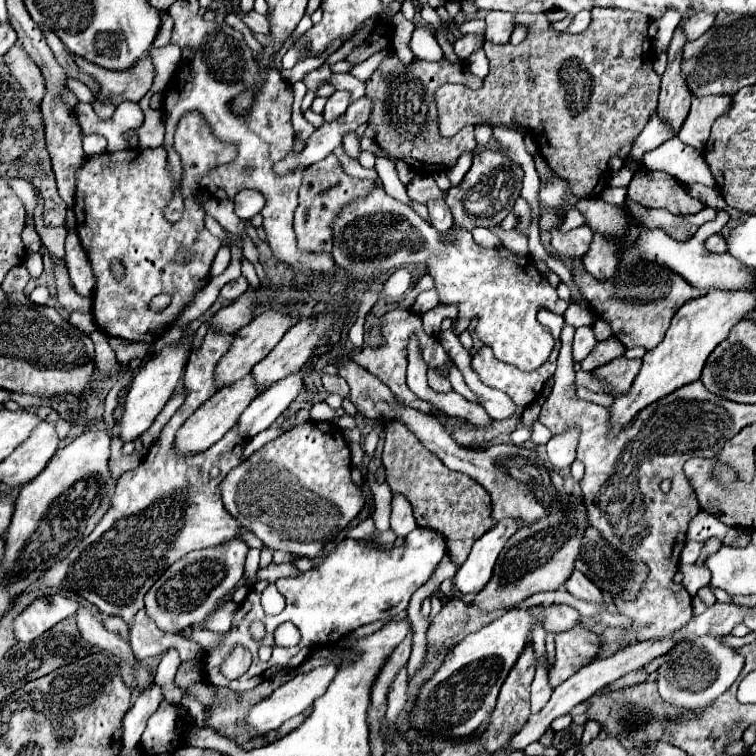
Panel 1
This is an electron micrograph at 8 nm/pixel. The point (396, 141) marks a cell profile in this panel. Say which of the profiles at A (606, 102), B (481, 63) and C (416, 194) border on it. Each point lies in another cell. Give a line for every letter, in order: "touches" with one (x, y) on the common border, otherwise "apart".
A: touches (458, 83)
B: touches (471, 71)
C: touches (424, 174)

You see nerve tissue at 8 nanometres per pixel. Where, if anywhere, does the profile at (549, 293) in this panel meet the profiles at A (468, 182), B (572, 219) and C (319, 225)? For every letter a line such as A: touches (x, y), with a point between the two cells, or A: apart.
A: touches (464, 227)
B: apart
C: touches (348, 202)

